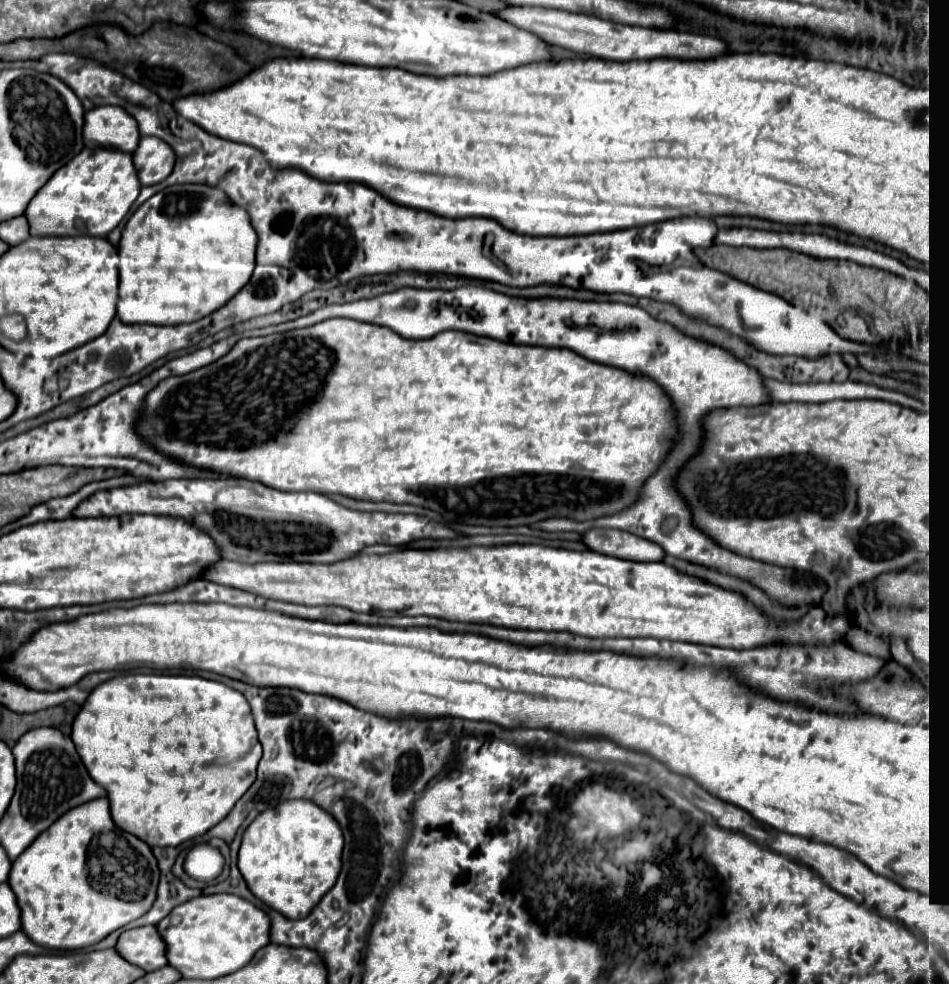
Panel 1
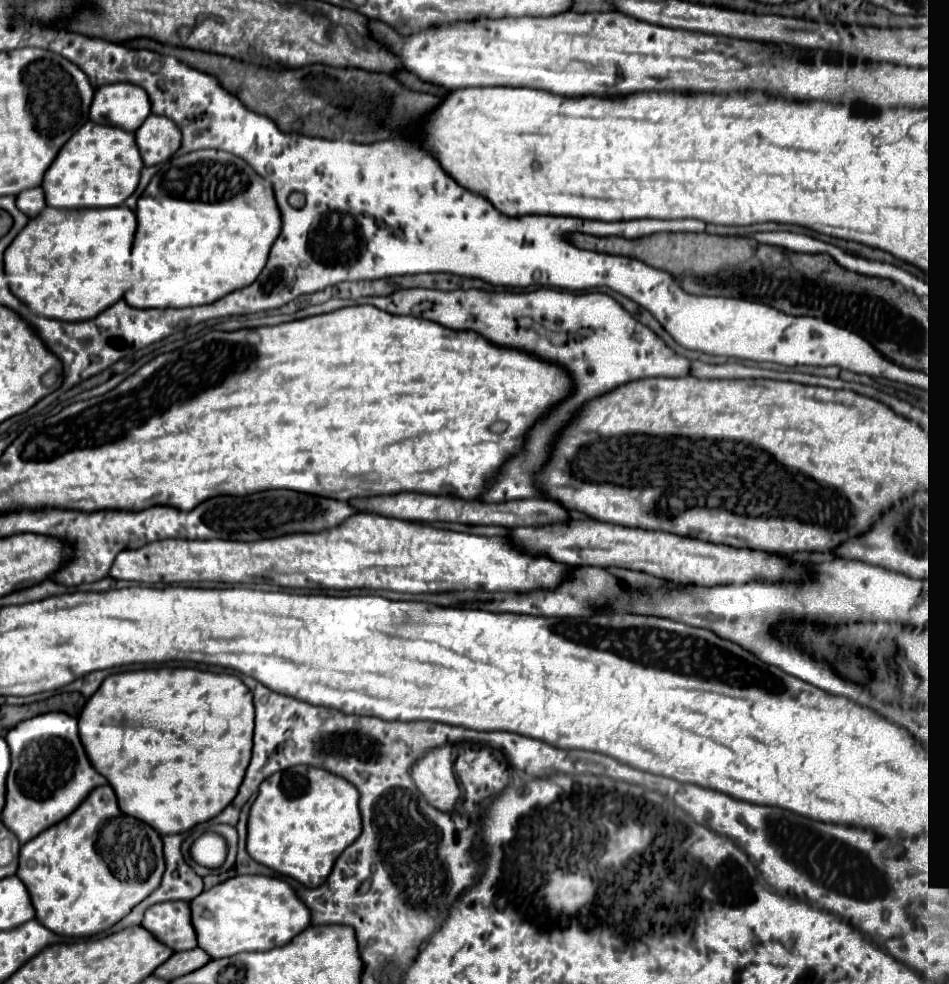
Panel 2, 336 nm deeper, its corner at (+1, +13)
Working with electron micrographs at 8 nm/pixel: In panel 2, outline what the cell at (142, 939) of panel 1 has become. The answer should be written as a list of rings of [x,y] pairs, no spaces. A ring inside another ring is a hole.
[[[160,902],[148,908],[142,926],[146,926],[160,942],[176,950],[190,950],[198,946],[196,930],[192,926],[190,902]]]

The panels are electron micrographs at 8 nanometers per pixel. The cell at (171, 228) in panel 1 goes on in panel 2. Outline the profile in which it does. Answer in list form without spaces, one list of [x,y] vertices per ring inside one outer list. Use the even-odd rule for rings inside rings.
[[[214,148],[194,150],[194,152],[182,154],[182,156],[174,156],[168,162],[164,162],[160,166],[160,170],[152,176],[152,180],[146,186],[144,194],[138,198],[136,218],[138,218],[138,230],[136,230],[136,238],[134,238],[134,246],[132,246],[132,286],[124,294],[124,300],[130,306],[136,306],[136,308],[188,308],[188,306],[202,306],[202,304],[208,304],[208,302],[216,302],[218,298],[224,298],[232,290],[250,286],[258,278],[262,268],[266,266],[268,252],[270,252],[274,240],[278,238],[278,234],[282,230],[282,216],[280,216],[278,204],[276,204],[276,198],[274,198],[272,184],[266,178],[258,176],[250,168],[250,164],[246,164],[238,156],[234,156],[230,152],[224,152],[224,150],[214,150]]]

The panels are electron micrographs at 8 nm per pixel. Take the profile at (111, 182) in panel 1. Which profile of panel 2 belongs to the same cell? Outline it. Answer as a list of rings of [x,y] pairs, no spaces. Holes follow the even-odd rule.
[[[88,120],[68,144],[60,150],[60,156],[48,168],[42,188],[48,206],[56,208],[106,208],[120,206],[136,190],[142,170],[140,150],[136,146],[134,132],[124,132],[116,126],[104,126]]]

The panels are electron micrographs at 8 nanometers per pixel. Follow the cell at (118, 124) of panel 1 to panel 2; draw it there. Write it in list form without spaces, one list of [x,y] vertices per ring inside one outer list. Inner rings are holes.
[[[130,82],[100,86],[94,94],[90,120],[134,132],[150,116],[150,100],[144,88]]]

